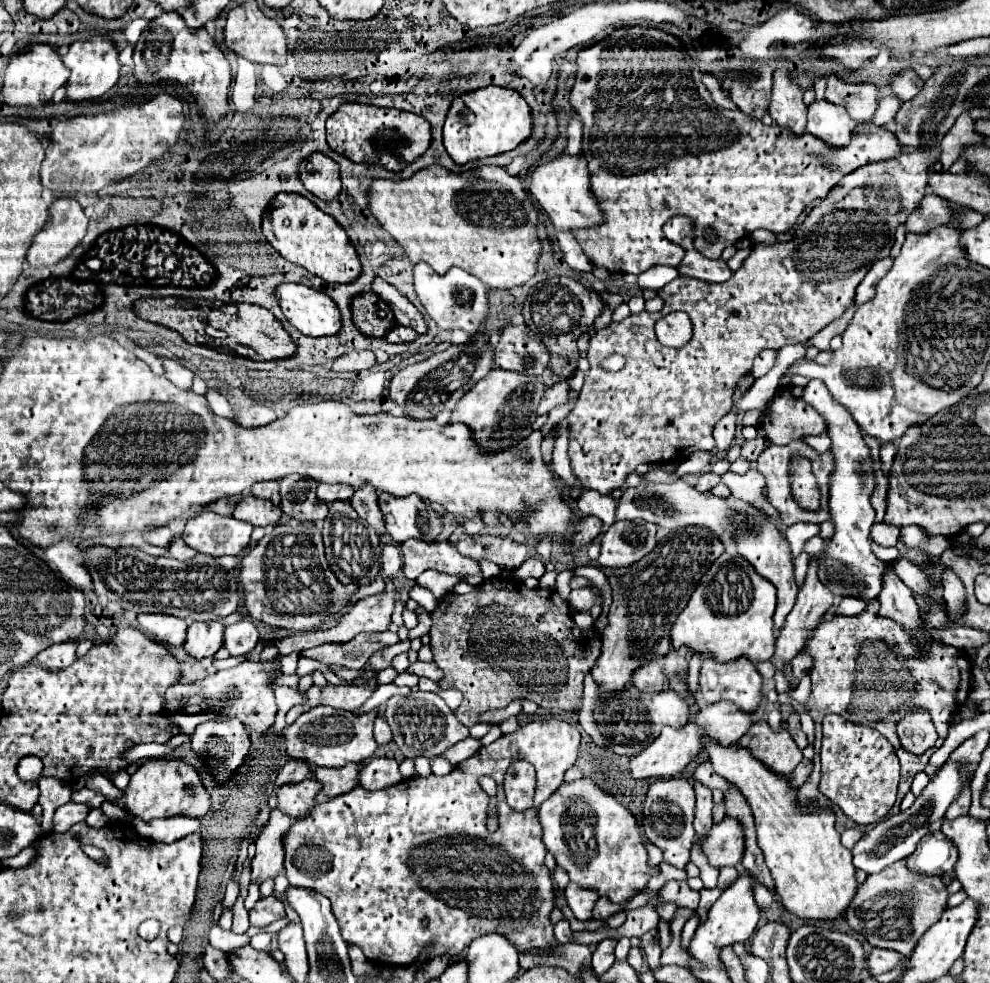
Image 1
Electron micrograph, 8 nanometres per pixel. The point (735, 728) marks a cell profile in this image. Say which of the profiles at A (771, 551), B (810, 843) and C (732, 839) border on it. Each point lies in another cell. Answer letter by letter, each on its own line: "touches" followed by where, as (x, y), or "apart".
A: apart
B: touches (718, 741)
C: apart

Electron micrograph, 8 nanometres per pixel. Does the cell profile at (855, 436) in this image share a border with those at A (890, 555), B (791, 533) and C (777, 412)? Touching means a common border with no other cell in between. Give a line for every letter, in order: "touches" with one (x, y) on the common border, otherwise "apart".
A: touches (874, 553)
B: touches (809, 539)
C: touches (816, 411)

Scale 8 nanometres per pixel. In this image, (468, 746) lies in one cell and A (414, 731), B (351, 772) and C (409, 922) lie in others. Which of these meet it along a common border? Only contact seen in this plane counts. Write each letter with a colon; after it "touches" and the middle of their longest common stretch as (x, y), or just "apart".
A: touches (453, 744)
B: apart
C: touches (468, 757)

